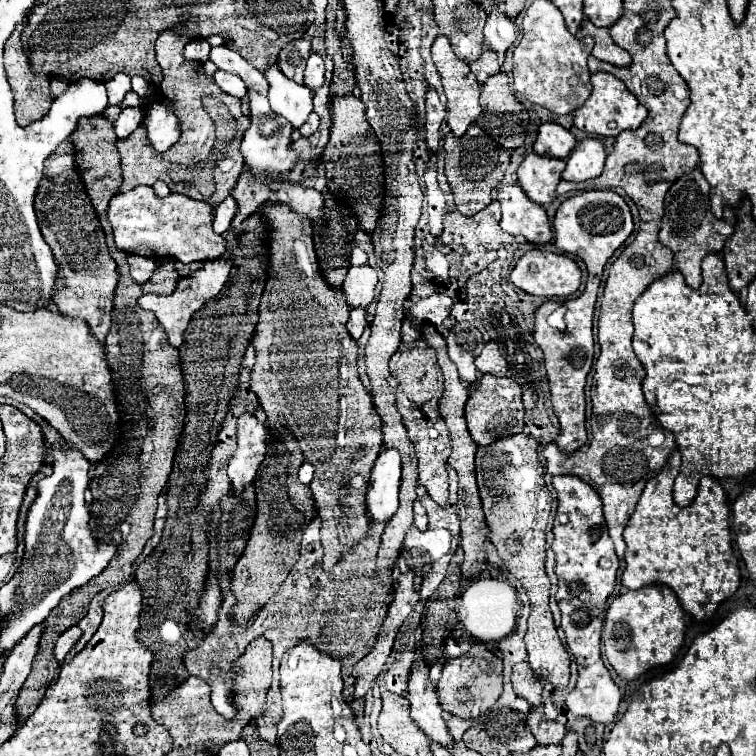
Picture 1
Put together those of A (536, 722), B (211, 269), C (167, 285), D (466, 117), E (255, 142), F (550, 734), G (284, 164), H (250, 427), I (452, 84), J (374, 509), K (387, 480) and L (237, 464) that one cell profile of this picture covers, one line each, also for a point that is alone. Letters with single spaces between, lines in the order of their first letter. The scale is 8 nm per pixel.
A F
B
C
D I
E G
H L
J K

